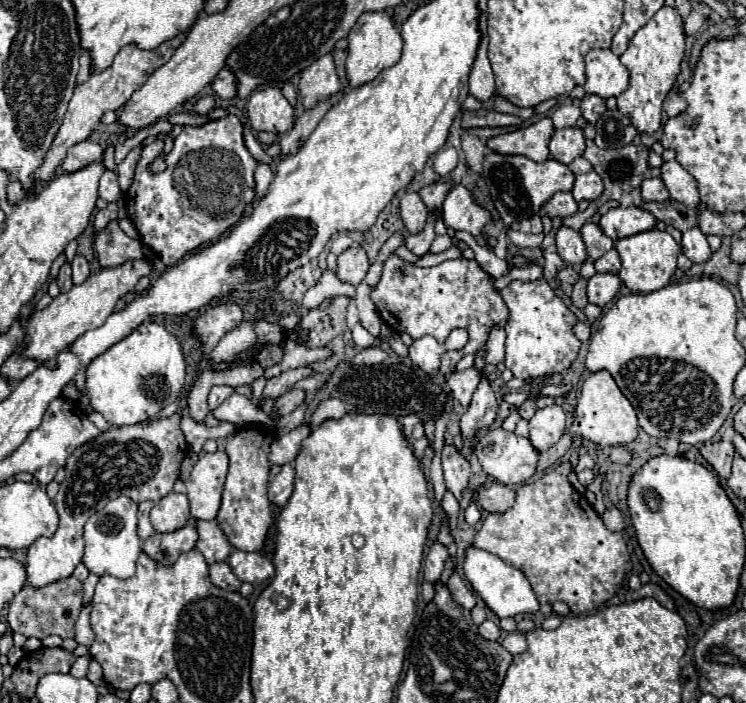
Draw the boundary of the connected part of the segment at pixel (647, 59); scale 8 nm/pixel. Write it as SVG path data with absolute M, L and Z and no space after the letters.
M663 6L647 26L639 28L637 34L631 38L627 52L621 56L621 64L631 72L629 88L617 98L617 108L623 116L631 120L639 134L647 132L653 134L661 126L661 104L669 90L673 88L679 72L681 62L685 56L685 34L683 34L683 20L675 8Z

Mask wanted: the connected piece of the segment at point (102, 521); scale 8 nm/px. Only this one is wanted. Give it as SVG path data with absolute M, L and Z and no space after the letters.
M127 496L111 500L103 510L95 512L87 520L83 540L85 540L83 564L93 574L131 578L131 574L135 574L135 560L141 554L141 540L137 536L137 504Z

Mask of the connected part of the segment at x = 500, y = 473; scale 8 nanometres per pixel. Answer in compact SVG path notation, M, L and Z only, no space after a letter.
M503 428L491 430L475 444L477 458L483 470L501 484L523 484L533 478L539 450L527 438L521 438Z

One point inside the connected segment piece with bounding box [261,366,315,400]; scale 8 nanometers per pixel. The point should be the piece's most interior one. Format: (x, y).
(280, 384)

